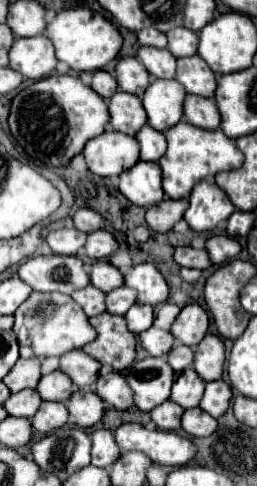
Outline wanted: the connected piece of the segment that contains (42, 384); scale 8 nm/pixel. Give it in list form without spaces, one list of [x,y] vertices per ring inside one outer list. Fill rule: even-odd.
[[[53,371],[41,377],[37,391],[43,401],[67,401],[67,397],[73,393],[73,381],[65,373]]]

